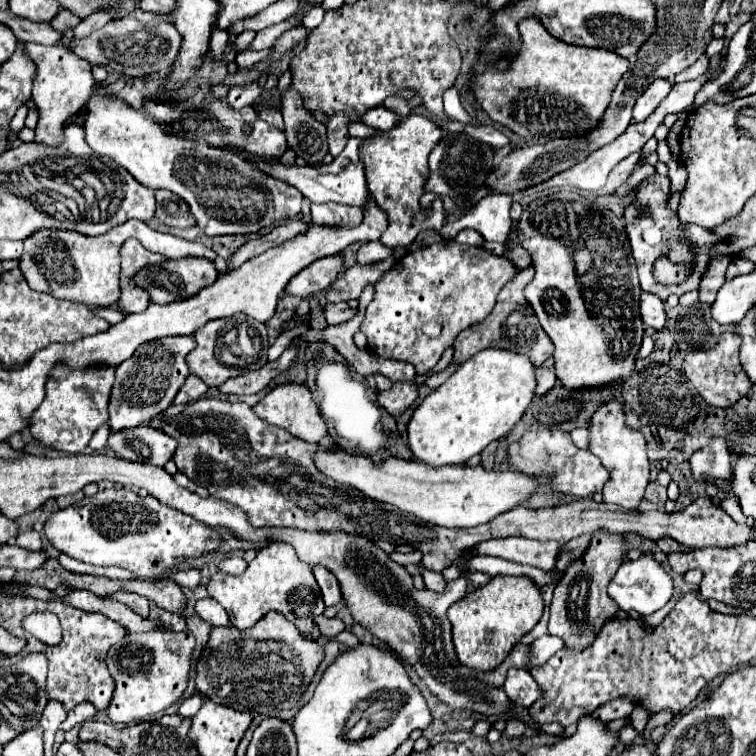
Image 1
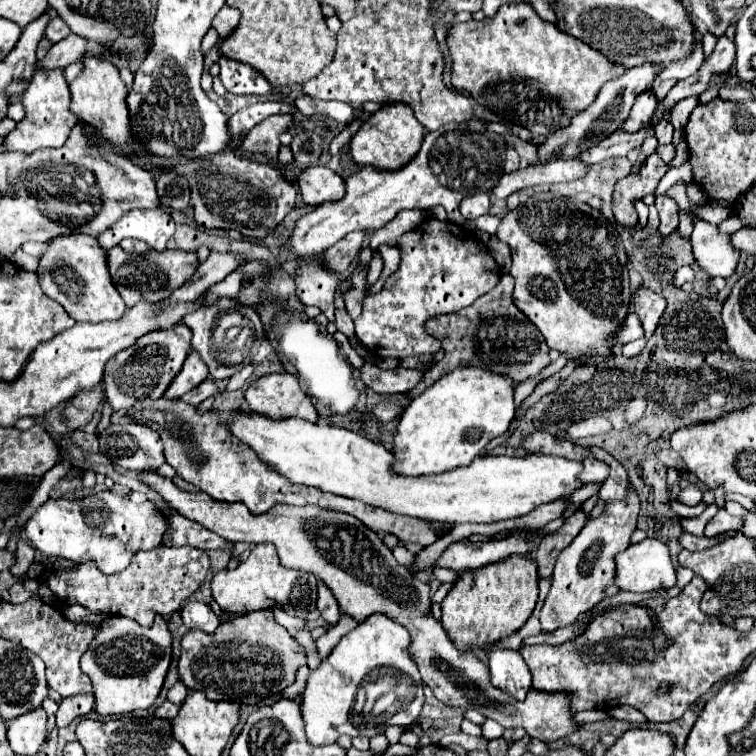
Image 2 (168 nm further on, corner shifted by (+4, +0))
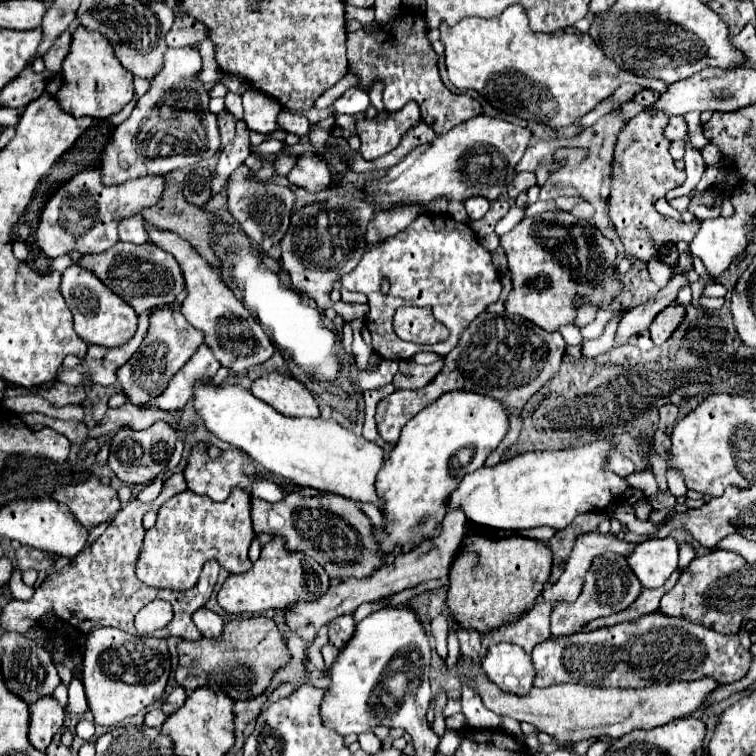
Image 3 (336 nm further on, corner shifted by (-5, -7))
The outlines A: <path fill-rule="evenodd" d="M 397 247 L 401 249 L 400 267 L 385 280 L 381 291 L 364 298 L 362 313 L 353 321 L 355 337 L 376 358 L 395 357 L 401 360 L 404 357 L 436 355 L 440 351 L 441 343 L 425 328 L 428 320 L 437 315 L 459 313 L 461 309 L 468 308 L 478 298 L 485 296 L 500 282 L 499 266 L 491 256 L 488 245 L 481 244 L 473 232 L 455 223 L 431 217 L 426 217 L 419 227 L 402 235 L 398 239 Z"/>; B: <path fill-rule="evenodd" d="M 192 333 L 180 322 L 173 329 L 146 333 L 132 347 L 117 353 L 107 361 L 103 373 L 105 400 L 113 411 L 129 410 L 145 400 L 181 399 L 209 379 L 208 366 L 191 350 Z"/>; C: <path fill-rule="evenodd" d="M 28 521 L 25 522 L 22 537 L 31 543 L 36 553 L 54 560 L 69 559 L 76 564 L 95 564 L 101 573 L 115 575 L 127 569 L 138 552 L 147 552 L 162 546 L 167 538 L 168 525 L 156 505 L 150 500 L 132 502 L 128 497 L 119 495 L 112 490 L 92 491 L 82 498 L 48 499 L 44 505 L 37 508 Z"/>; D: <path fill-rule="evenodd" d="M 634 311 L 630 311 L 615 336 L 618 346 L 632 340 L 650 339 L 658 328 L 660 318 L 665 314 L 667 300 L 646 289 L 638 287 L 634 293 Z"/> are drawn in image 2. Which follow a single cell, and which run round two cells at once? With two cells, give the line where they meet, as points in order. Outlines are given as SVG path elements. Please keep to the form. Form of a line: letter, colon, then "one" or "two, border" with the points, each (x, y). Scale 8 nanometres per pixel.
A: one
B: two, border (191, 350), (185, 357), (174, 379), (167, 387), (163, 394), (164, 397)
C: one
D: two, border (634, 310), (640, 324), (645, 337)

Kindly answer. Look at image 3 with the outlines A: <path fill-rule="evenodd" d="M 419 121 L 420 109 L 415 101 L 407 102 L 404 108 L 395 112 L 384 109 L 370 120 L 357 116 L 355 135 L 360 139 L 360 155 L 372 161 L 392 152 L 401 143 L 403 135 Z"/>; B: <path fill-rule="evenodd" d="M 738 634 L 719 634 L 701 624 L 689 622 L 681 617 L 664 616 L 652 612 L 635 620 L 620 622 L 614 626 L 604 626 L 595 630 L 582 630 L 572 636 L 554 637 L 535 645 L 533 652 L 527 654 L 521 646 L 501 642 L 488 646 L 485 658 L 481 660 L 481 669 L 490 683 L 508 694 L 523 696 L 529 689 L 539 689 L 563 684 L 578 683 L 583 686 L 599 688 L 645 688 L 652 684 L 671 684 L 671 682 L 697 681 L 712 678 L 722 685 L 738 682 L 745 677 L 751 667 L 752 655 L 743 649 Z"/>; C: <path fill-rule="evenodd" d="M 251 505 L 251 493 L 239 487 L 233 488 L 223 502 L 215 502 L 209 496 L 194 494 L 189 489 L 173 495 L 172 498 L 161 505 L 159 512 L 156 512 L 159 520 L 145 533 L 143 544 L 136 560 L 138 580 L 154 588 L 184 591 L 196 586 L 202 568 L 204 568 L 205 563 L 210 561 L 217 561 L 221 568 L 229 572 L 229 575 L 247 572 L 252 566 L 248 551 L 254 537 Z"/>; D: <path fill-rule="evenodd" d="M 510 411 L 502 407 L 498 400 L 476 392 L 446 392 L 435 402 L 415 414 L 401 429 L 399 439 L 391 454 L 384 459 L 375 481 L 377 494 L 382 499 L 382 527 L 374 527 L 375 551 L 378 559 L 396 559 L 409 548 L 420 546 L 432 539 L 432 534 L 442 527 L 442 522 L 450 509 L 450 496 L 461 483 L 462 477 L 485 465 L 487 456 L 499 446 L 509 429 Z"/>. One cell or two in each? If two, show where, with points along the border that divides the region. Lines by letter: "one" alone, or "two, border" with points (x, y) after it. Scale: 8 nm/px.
A: one
B: two, border (530, 655), (535, 673), (532, 680), (533, 686)
C: one
D: one

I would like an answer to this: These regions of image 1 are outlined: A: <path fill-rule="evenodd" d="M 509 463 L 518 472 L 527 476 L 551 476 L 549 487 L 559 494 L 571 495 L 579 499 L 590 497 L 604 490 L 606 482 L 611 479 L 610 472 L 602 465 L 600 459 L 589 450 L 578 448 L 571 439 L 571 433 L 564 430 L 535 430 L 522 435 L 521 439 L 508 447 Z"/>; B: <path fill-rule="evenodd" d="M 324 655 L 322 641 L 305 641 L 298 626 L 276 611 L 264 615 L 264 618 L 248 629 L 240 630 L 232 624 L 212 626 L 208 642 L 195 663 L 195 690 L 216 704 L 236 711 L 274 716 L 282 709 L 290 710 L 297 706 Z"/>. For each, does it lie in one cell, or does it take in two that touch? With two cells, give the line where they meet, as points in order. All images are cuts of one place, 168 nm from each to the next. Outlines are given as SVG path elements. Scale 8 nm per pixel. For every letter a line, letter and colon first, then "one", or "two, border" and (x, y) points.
A: one
B: one

